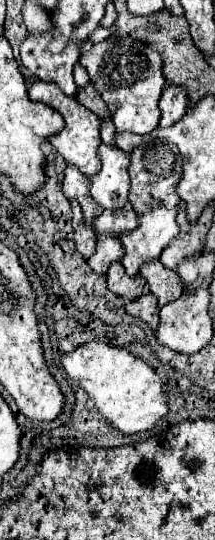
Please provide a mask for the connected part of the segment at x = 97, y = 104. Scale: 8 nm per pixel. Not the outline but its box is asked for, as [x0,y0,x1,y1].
[77,82,111,120]

